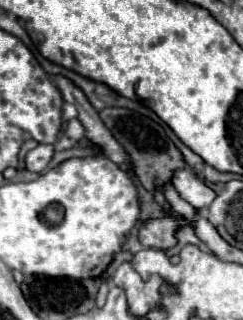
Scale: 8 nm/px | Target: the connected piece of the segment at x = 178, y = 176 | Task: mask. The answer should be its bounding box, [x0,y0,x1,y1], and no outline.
[173,169,215,209]

